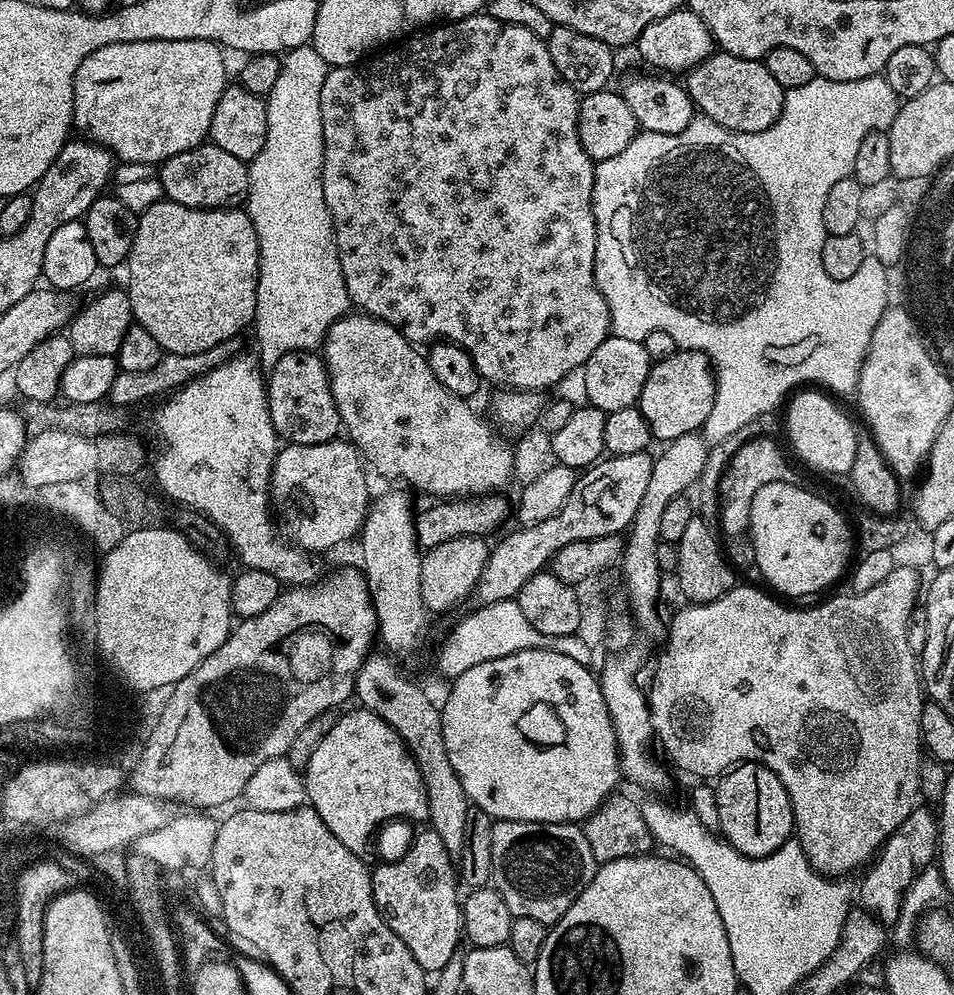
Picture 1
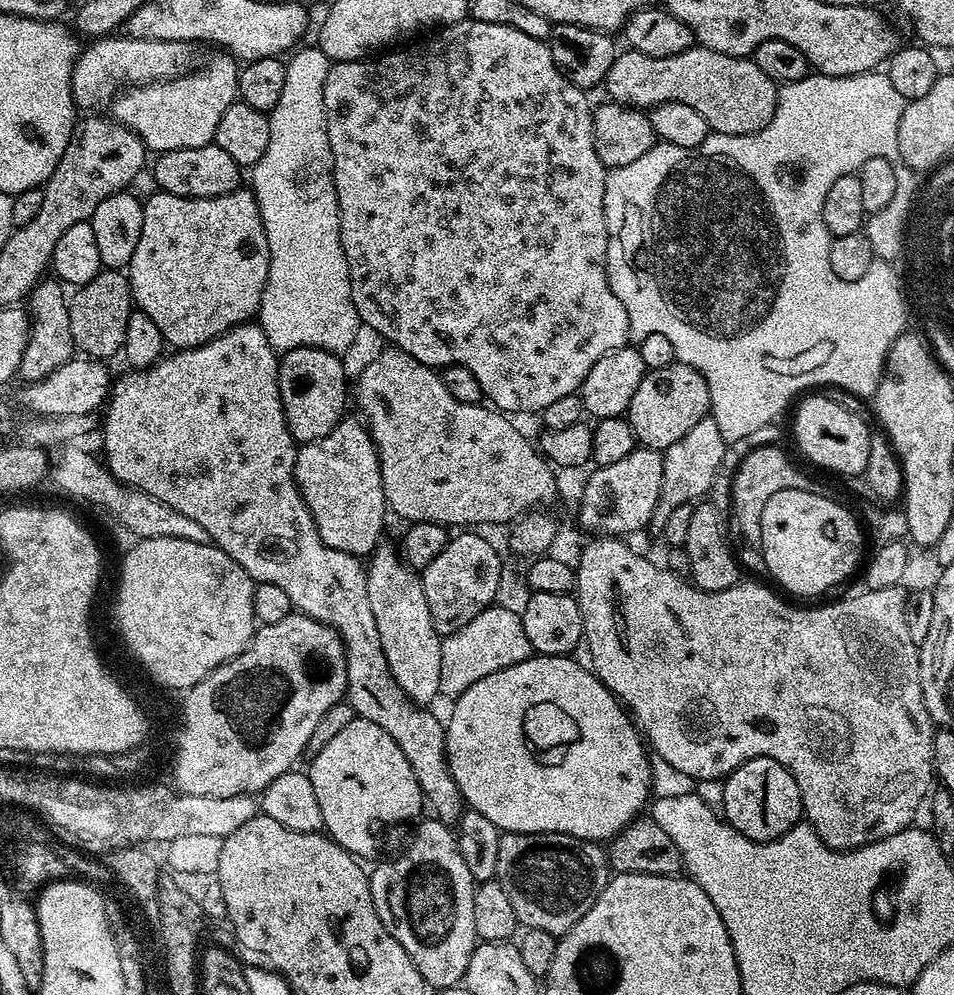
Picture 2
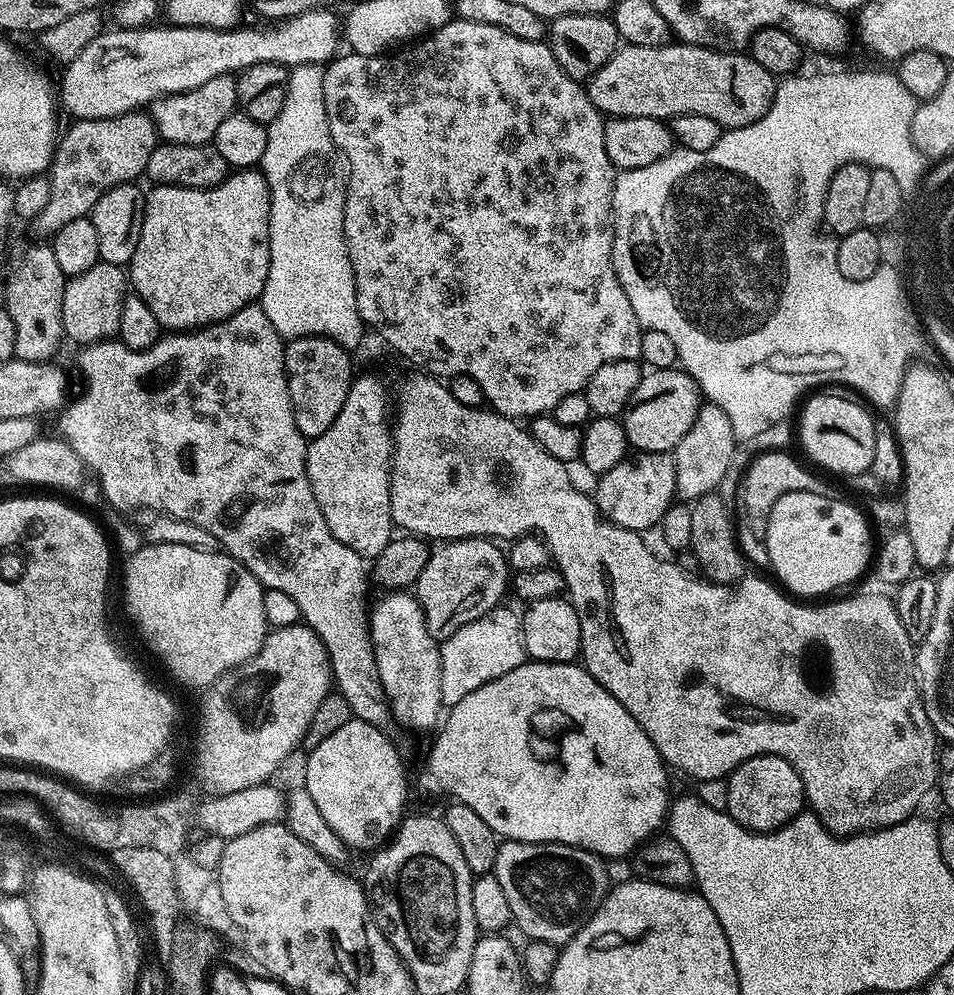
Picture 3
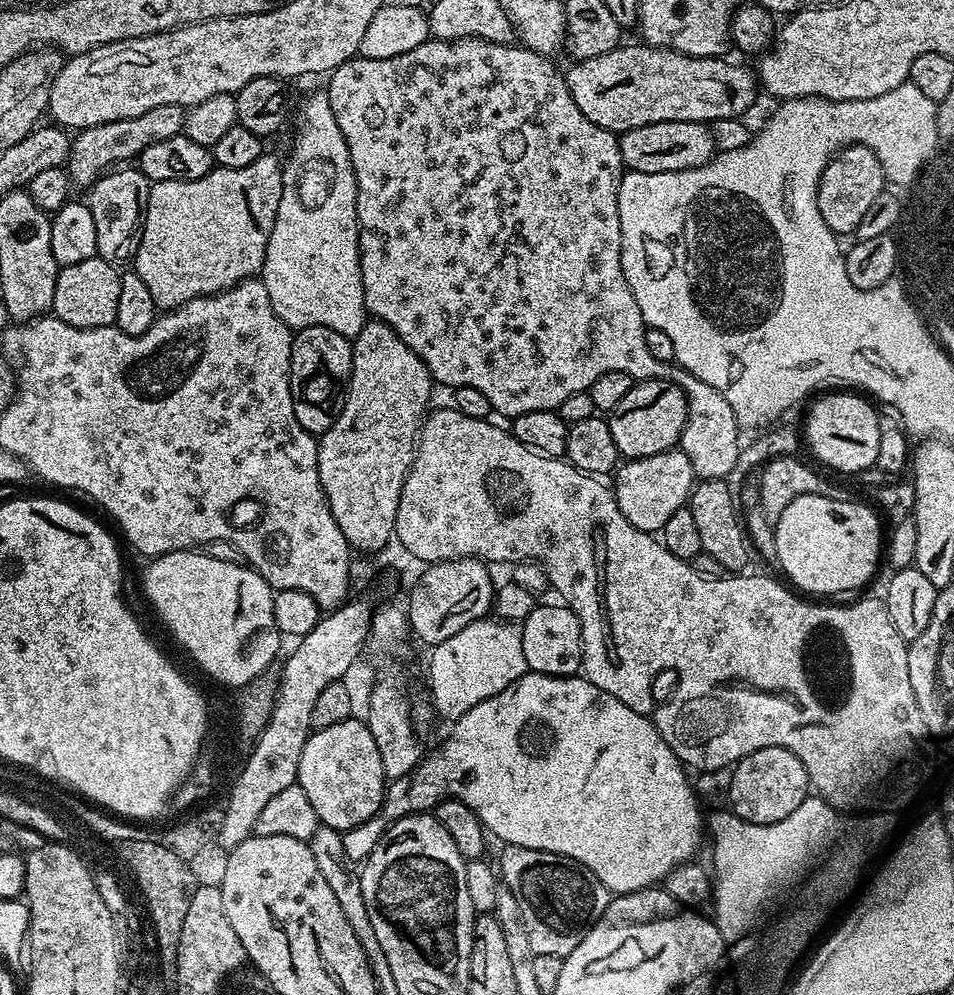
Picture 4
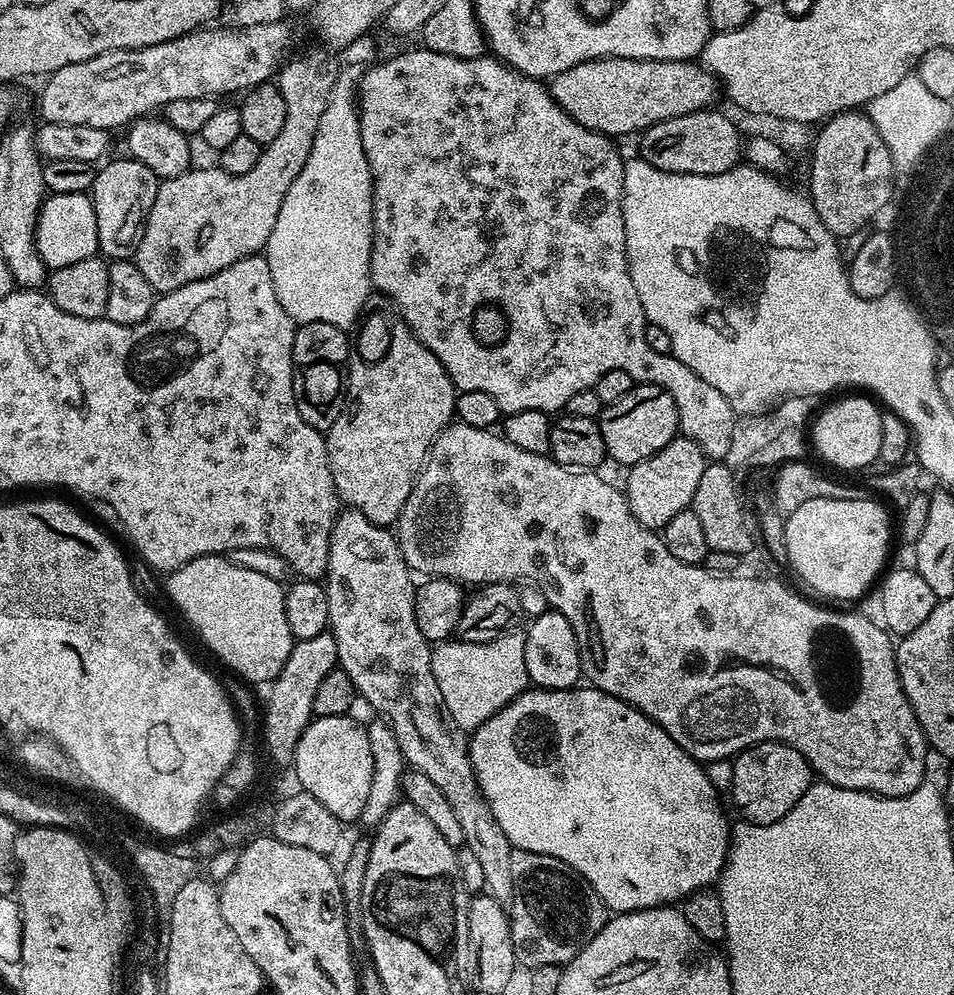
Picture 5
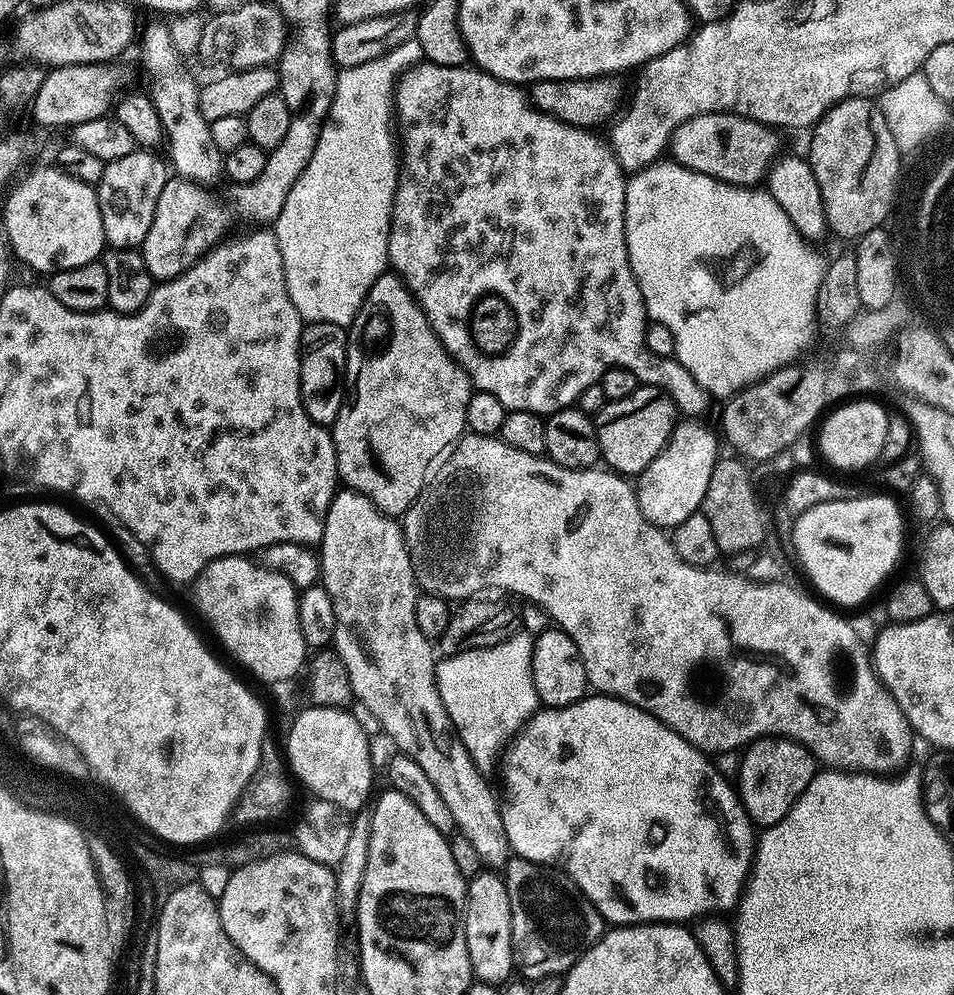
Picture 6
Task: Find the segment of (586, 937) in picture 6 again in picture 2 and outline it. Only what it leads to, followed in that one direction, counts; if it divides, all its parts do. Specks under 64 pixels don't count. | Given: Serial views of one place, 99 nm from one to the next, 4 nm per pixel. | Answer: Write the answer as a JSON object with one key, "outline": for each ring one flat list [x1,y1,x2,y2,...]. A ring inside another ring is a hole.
{"outline":[[504,832,498,842,498,870,496,879,499,880,502,890,506,890,506,898,510,898,510,906,514,906,514,914,519,923,526,926,538,926,538,930,546,930,550,935,560,938,571,930,573,925,588,910,590,901,594,896,594,889,601,890,607,886,610,879,610,865,605,849,599,843,590,840,579,840,573,836,567,836,561,832]]}

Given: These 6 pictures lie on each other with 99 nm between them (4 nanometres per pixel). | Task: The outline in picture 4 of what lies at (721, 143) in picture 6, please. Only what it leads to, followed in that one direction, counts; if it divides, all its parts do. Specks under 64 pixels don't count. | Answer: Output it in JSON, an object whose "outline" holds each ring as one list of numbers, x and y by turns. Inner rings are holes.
{"outline":[[681,120,638,126,634,130,619,133,618,139,623,167,627,171,642,174,662,174,697,168,707,160,711,160,717,151,716,137,708,124,695,124]]}

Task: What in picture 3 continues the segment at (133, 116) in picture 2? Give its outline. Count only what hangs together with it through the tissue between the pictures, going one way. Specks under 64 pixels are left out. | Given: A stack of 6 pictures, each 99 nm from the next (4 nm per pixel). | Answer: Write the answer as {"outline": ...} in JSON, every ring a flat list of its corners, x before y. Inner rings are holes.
{"outline":[[229,74,210,78,210,82,189,92,161,96,152,101,150,115,156,121,161,141,173,144,207,144,215,141,218,126,222,126,222,122,226,122,226,118,230,118,237,108,236,76]]}

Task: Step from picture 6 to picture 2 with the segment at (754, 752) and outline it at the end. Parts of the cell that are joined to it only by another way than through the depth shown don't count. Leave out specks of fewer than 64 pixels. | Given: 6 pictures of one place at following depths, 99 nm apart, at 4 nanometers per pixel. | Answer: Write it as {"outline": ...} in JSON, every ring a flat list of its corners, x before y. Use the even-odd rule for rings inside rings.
{"outline":[[759,756,733,768,723,781,723,819,746,838,765,844,786,834,795,824,801,823,804,807,798,782,774,758]]}

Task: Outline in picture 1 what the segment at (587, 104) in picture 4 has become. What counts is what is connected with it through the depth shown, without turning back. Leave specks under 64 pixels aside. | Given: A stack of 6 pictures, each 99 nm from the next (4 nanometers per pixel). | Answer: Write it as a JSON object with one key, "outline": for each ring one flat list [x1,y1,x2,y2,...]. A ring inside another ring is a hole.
{"outline":[[723,50,691,69,686,76,686,87,693,105,709,120,729,128,731,132,761,132,774,126,784,112,786,90,778,86,764,63,731,56]]}

